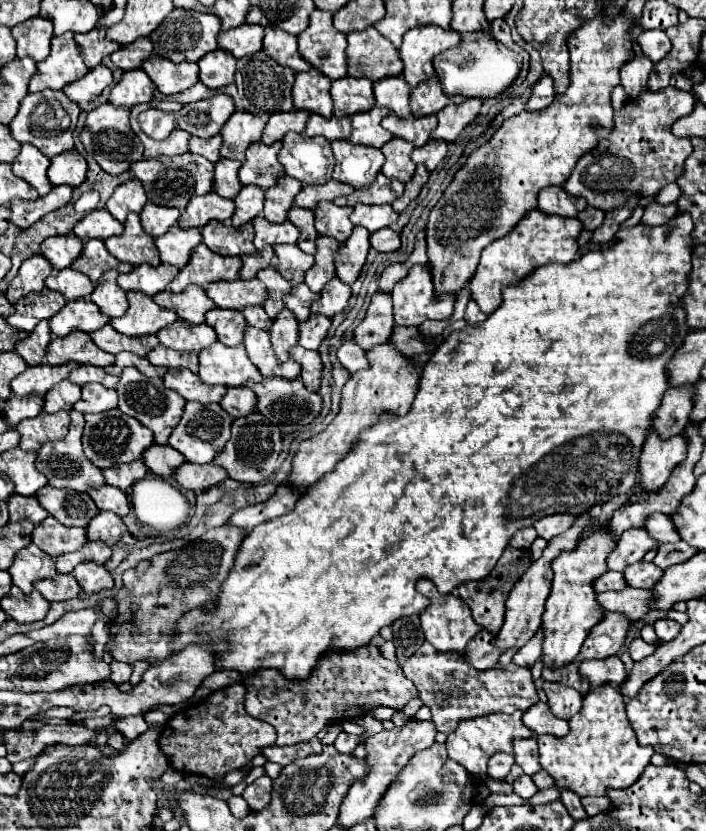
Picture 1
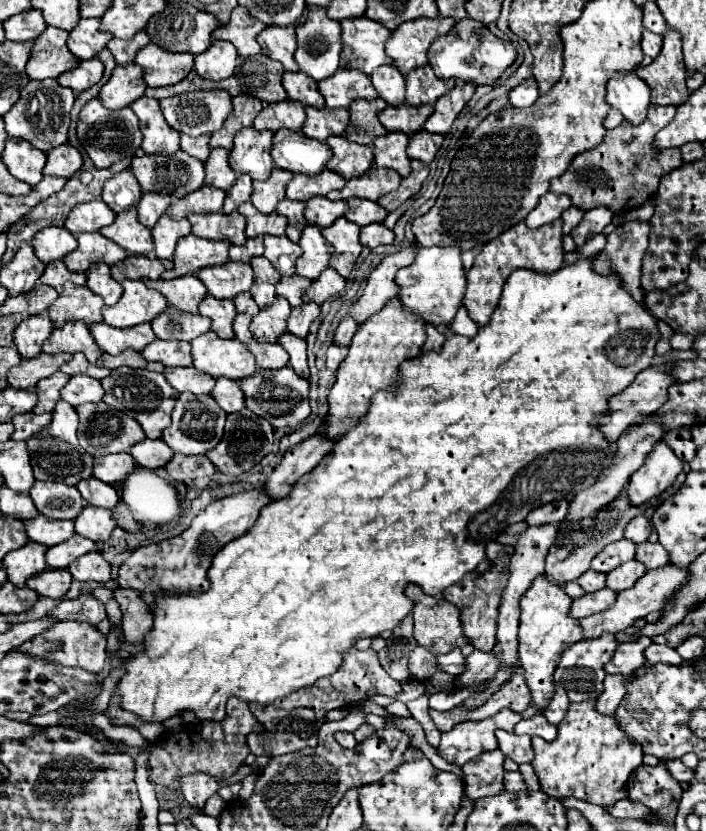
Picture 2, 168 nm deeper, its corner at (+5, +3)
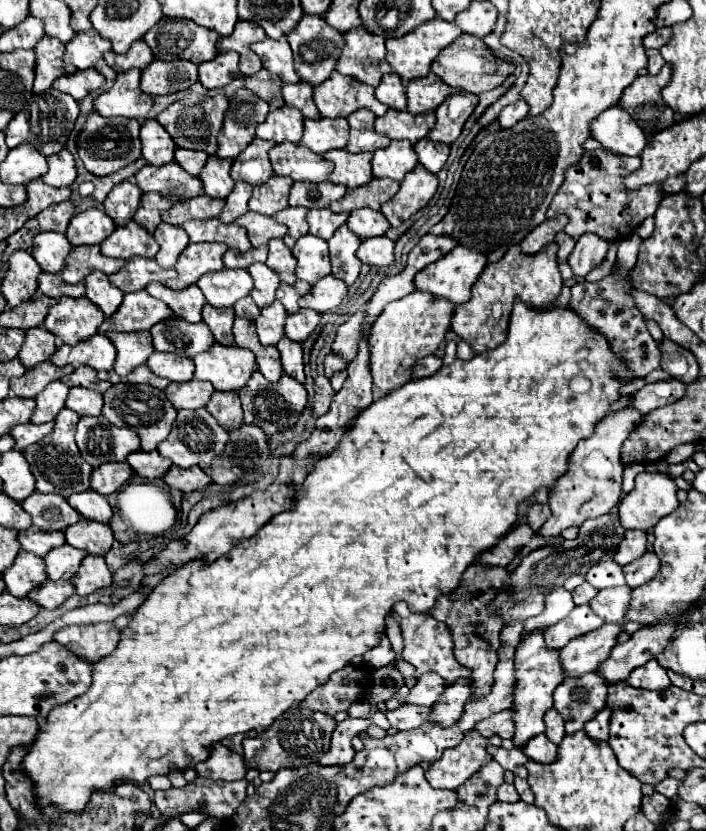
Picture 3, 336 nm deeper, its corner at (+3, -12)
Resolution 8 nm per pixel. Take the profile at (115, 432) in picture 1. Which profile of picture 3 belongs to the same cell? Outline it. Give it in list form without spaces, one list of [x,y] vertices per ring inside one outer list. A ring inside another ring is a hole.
[[[83,416],[77,424],[75,442],[83,460],[87,460],[93,468],[113,460],[123,462],[131,452],[139,450],[135,432],[129,432],[129,428],[117,428],[103,416]]]

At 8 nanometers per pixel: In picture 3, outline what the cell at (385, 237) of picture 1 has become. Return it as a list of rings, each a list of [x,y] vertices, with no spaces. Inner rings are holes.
[[[387,236],[365,238],[365,240],[361,242],[359,250],[357,250],[357,258],[359,258],[363,264],[387,268],[387,266],[391,266],[393,260],[395,260],[393,248],[395,248],[395,242],[389,240]],[[375,262],[379,262],[379,264],[375,264]]]

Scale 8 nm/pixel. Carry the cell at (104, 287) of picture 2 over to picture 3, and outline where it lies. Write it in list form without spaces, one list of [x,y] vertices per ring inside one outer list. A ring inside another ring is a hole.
[[[93,272],[85,278],[85,288],[87,288],[87,298],[99,306],[103,310],[103,314],[109,318],[113,312],[117,312],[117,308],[123,302],[123,292],[117,290],[109,278],[103,272]]]

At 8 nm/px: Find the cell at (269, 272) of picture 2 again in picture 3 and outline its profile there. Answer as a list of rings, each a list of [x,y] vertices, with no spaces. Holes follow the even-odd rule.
[[[253,264],[247,270],[255,280],[255,288],[251,292],[251,298],[255,300],[255,304],[259,308],[273,304],[275,302],[275,290],[279,288],[279,276],[271,268],[267,268],[265,264]]]

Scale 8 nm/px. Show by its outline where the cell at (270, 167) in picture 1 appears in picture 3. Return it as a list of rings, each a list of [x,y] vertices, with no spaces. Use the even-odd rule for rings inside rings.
[[[253,138],[253,142],[233,160],[231,166],[231,178],[233,180],[243,180],[251,186],[257,184],[265,184],[265,180],[269,180],[269,176],[273,176],[273,168],[269,162],[269,150],[275,144],[271,140],[261,140],[261,138]]]

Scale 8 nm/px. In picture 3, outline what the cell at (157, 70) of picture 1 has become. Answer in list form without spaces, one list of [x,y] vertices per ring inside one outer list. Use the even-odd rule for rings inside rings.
[[[153,60],[141,74],[141,90],[151,96],[175,94],[191,88],[199,80],[197,66],[187,60]]]

